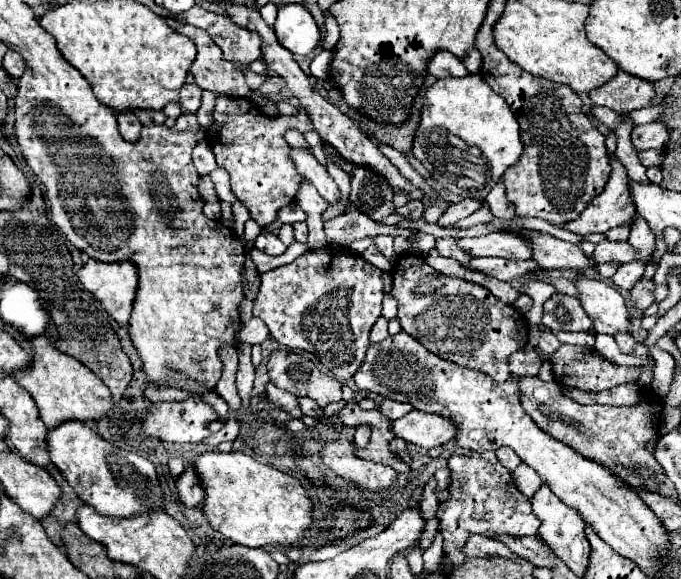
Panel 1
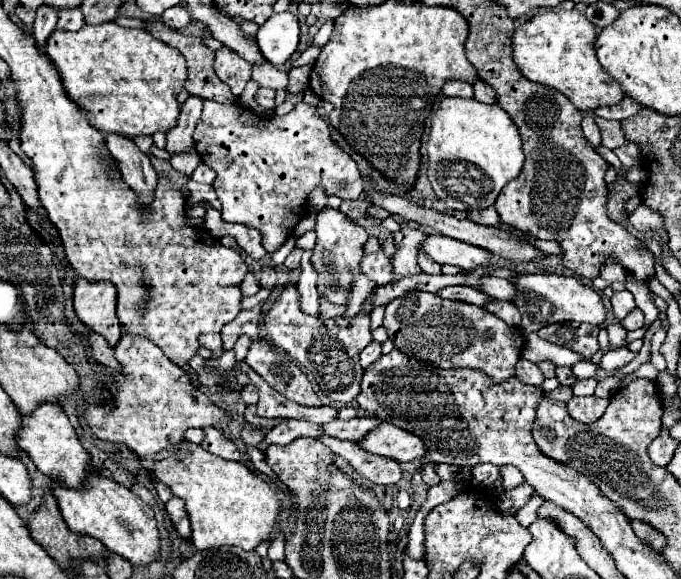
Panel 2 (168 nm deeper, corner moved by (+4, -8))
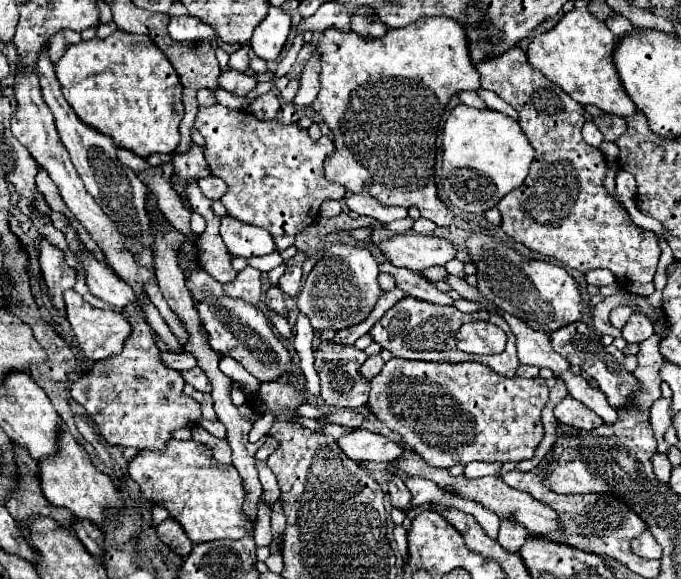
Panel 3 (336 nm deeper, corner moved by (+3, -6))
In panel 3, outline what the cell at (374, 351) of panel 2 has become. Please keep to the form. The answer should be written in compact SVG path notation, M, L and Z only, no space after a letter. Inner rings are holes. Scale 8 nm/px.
M381 355L367 357L367 361L361 365L361 375L363 375L367 381L371 381L375 375L379 375L379 371L381 371L383 365L385 365L385 363L383 363Z

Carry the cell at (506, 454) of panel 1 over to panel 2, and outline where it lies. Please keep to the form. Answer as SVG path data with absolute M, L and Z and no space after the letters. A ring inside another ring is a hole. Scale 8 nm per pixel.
M502 465L500 467L500 479L502 479L502 487L506 491L510 491L512 487L518 487L524 481L522 473L514 465Z

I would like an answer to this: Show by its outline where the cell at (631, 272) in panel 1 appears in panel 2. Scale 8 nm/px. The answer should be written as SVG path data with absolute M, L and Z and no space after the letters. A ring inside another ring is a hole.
M628 289L616 291L616 293L612 295L612 309L614 309L614 315L616 315L618 319L626 317L632 307L636 307L636 305L634 305L634 297L632 297L632 293L630 293Z

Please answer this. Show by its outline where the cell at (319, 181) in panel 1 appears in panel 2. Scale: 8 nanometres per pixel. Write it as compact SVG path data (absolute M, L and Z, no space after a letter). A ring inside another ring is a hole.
M328 205L318 209L318 213L316 213L316 233L318 233L318 241L314 245L312 265L320 273L318 275L318 291L324 293L332 303L346 305L346 291L348 291L354 275L360 273L358 263L362 259L362 247L368 239L368 233L364 227L354 223L346 213L342 213L340 209L332 209ZM330 287L340 287L344 291L324 291Z

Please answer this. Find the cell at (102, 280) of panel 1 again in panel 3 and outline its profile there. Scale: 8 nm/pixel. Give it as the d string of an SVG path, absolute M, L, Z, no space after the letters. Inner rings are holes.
M73 289L65 291L63 299L65 299L65 307L67 307L67 321L71 323L71 329L75 333L77 345L85 353L87 359L101 361L101 359L109 359L109 357L121 353L127 337L131 335L131 325L121 313L95 309L79 293L75 293Z

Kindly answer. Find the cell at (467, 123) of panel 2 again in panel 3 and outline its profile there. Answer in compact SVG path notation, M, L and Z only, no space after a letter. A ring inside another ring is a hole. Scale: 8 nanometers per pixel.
M457 105L445 123L443 151L443 187L449 195L449 201L467 213L485 213L493 209L509 191L517 189L525 181L533 161L533 147L517 121L499 111L477 111L465 105Z

